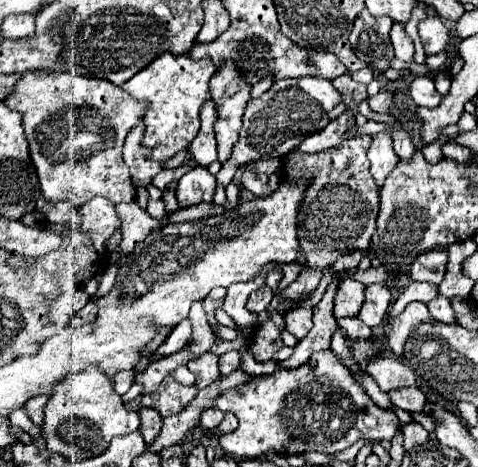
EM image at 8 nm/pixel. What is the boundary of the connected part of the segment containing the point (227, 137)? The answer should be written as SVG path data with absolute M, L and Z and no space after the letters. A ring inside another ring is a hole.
M227 62L209 80L209 90L211 98L217 102L215 136L219 148L219 162L227 162L233 144L237 142L241 116L249 102L251 86L241 78L241 74L237 74L237 66L233 66L233 62Z

